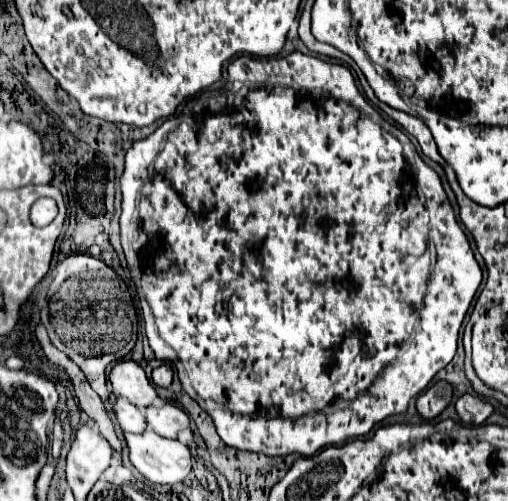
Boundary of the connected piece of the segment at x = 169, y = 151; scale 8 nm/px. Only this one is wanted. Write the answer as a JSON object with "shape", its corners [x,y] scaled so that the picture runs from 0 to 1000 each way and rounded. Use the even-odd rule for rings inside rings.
{"shape":[[[575,104],[575,108],[567,108],[567,112],[559,112],[559,116],[500,116],[500,112],[469,112],[469,116],[465,116],[465,120],[457,120],[457,124],[453,124],[453,132],[449,132],[449,156],[445,156],[445,160],[465,160],[465,164],[469,164],[469,168],[461,168],[461,164],[457,164],[457,168],[445,168],[445,176],[441,176],[441,172],[437,172],[437,176],[429,176],[429,180],[402,180],[402,184],[394,184],[394,188],[390,188],[390,192],[386,192],[386,196],[378,196],[378,204],[374,204],[374,208],[370,208],[370,212],[366,212],[366,216],[362,216],[362,224],[358,224],[358,228],[354,228],[354,232],[350,232],[350,236],[344,236],[344,234],[339,234],[339,236],[331,236],[331,238],[329,238],[329,240],[327,240],[327,242],[325,242],[325,244],[323,244],[323,248],[319,248],[319,251],[315,251],[315,255],[307,255],[307,259],[303,259],[303,263],[299,263],[299,267],[295,267],[295,271],[287,271],[287,275],[280,275],[280,279],[268,279],[268,283],[264,283],[264,287],[260,287],[260,291],[256,291],[256,299],[252,299],[252,303],[248,303],[248,319],[244,319],[244,347],[240,347],[240,355],[236,355],[236,379],[238,379],[238,383],[240,383],[240,409],[238,409],[238,413],[240,413],[240,425],[238,425],[238,431],[236,431],[236,437],[234,437],[234,447],[236,447],[236,475],[238,475],[238,489],[240,489],[240,495],[242,495],[242,501],[244,501],[244,509],[246,509],[246,515],[248,515],[248,523],[250,523],[250,533],[252,533],[252,539],[254,539],[254,541],[256,541],[256,547],[258,547],[258,555],[260,555],[260,559],[262,559],[262,561],[264,561],[264,567],[266,567],[266,569],[268,569],[268,575],[270,575],[270,593],[272,593],[272,597],[274,597],[274,611],[278,611],[278,621],[280,621],[280,635],[281,635],[281,643],[283,643],[283,655],[285,655],[285,663],[287,663],[287,671],[289,671],[289,675],[291,675],[291,683],[293,683],[293,687],[295,687],[295,695],[299,695],[299,699],[303,699],[303,707],[307,707],[307,715],[311,715],[311,719],[319,719],[319,723],[327,723],[327,727],[335,727],[335,731],[346,731],[346,739],[350,739],[350,754],[352,754],[352,758],[354,758],[354,762],[356,762],[356,768],[358,768],[358,774],[360,774],[360,778],[362,778],[362,780],[364,780],[364,782],[366,782],[366,784],[368,784],[368,786],[370,786],[370,788],[372,788],[372,790],[374,790],[374,792],[376,792],[376,794],[380,794],[380,796],[382,796],[382,798],[386,798],[386,802],[390,802],[390,806],[394,806],[394,814],[398,814],[398,818],[402,818],[402,822],[406,822],[406,826],[409,826],[409,830],[413,830],[413,834],[417,834],[417,838],[421,838],[421,850],[425,850],[425,862],[429,862],[429,870],[433,870],[433,874],[437,874],[437,878],[441,878],[441,882],[445,882],[445,886],[449,886],[449,890],[457,890],[457,894],[469,894],[469,898],[488,898],[488,902],[516,902],[516,906],[524,906],[524,910],[563,910],[563,906],[575,906],[575,902],[587,902],[587,906],[602,906],[602,910],[614,910],[614,906],[618,906],[618,902],[626,902],[626,898],[630,898],[630,894],[642,894],[642,890],[665,890],[665,886],[673,886],[673,882],[681,882],[681,878],[693,878],[693,874],[705,874],[705,870],[717,870],[717,866],[724,866],[724,862],[728,862],[728,858],[732,858],[732,850],[736,850],[736,846],[744,846],[744,842],[752,842],[752,838],[756,838],[756,834],[760,834],[760,830],[772,830],[772,826],[791,826],[791,822],[799,822],[799,814],[803,814],[803,806],[807,806],[807,798],[811,798],[811,794],[815,794],[815,790],[819,790],[819,786],[827,786],[827,782],[831,782],[831,778],[835,778],[835,774],[839,774],[839,770],[843,770],[843,762],[846,762],[846,758],[850,758],[850,754],[854,754],[854,750],[858,750],[858,743],[862,743],[862,739],[870,739],[870,735],[874,735],[874,731],[878,731],[878,727],[882,727],[882,723],[886,723],[886,719],[890,719],[890,715],[894,715],[894,707],[898,707],[898,687],[902,687],[902,659],[906,659],[906,651],[909,651],[909,639],[913,639],[913,631],[917,631],[917,623],[921,623],[921,611],[925,611],[925,603],[929,603],[929,595],[933,595],[933,587],[937,587],[937,579],[941,579],[941,571],[945,571],[945,563],[949,563],[949,539],[945,539],[945,531],[941,531],[941,523],[937,523],[937,515],[933,515],[933,507],[929,507],[929,495],[925,495],[925,483],[921,483],[921,475],[917,475],[917,467],[913,467],[913,463],[909,463],[909,455],[906,455],[906,451],[902,451],[902,443],[898,443],[898,435],[894,435],[894,419],[890,419],[890,411],[886,411],[886,403],[882,403],[882,395],[878,395],[878,387],[874,387],[874,375],[870,375],[870,371],[862,371],[862,367],[854,367],[854,371],[846,371],[846,375],[831,375],[831,383],[835,383],[835,387],[831,387],[831,383],[827,383],[827,375],[819,375],[819,367],[811,367],[811,343],[803,343],[803,323],[799,323],[799,319],[795,319],[795,299],[799,299],[799,311],[803,311],[803,319],[831,319],[831,315],[827,315],[827,311],[823,311],[823,307],[819,307],[819,299],[815,299],[815,291],[811,291],[811,283],[807,283],[807,279],[803,279],[803,275],[799,275],[799,271],[795,271],[795,263],[791,263],[791,259],[783,259],[783,255],[780,255],[780,251],[772,251],[772,248],[764,248],[764,244],[756,244],[756,236],[752,236],[752,232],[748,232],[748,228],[744,228],[744,224],[740,224],[740,220],[736,220],[736,216],[732,216],[732,212],[728,212],[728,208],[724,208],[724,204],[720,204],[720,196],[713,196],[713,188],[709,188],[709,184],[705,184],[705,174],[703,174],[703,170],[701,170],[701,166],[699,166],[699,160],[697,160],[697,156],[693,156],[693,148],[691,148],[691,144],[689,144],[689,140],[687,140],[687,138],[685,138],[685,136],[681,136],[681,132],[677,132],[677,130],[673,130],[673,128],[669,128],[669,126],[663,126],[663,124],[659,124],[659,122],[654,122],[654,120],[650,120],[650,122],[644,122],[644,124],[642,124],[642,120],[630,120],[630,116],[622,116],[622,112],[614,112],[614,110],[606,110],[606,108],[594,108],[594,104]],[[835,391],[839,391],[839,399],[850,399],[850,431],[846,431],[846,427],[843,427],[843,415],[839,415],[839,399],[835,399]]]}

